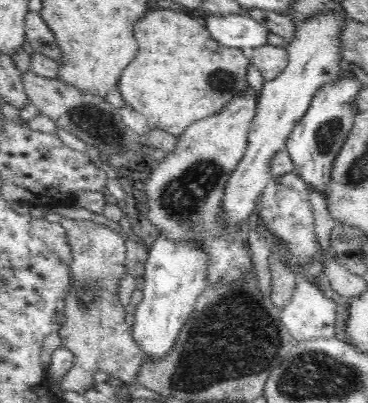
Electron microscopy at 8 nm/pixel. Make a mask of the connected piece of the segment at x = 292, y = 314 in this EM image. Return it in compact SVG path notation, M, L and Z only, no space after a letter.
M302 275L296 277L296 287L290 301L280 309L280 319L298 343L336 337L334 299L326 297L312 279L306 279Z

